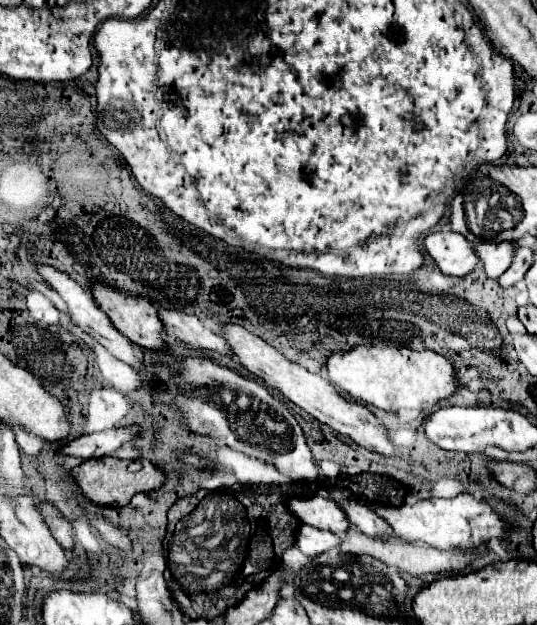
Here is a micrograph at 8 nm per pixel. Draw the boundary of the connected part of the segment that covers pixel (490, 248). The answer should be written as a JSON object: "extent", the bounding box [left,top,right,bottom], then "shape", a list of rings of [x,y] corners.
{"extent":[473,243,515,279],"shape":[[[479,243],[473,249],[475,255],[481,259],[487,277],[497,279],[511,265],[515,243]]]}

